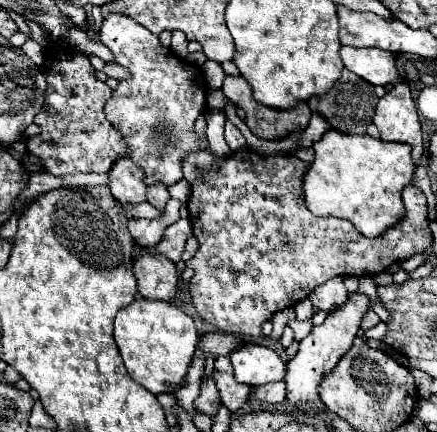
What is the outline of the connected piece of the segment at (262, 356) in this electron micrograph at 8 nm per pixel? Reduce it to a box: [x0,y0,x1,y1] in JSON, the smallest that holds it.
[231,343,285,385]

